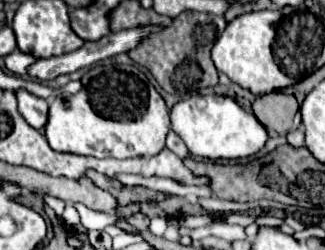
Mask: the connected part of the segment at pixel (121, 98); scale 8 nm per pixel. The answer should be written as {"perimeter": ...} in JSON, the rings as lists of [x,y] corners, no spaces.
{"perimeter":[[[100,61],[82,77],[82,89],[76,95],[56,97],[50,103],[44,135],[54,151],[128,159],[160,153],[168,129],[170,111],[148,77],[136,65]]]}

